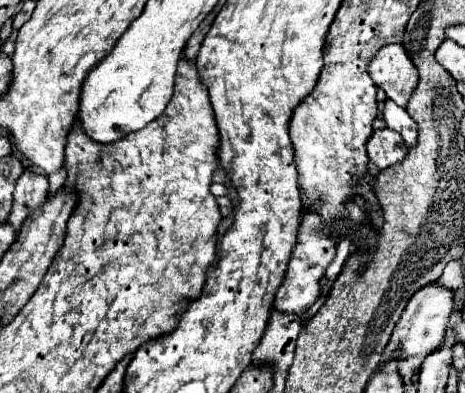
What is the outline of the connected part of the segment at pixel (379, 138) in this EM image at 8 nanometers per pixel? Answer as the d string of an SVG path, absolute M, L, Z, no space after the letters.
M381 129L373 131L371 139L367 141L367 153L371 163L375 163L379 169L387 169L405 159L407 147L401 135L397 135L393 129Z

